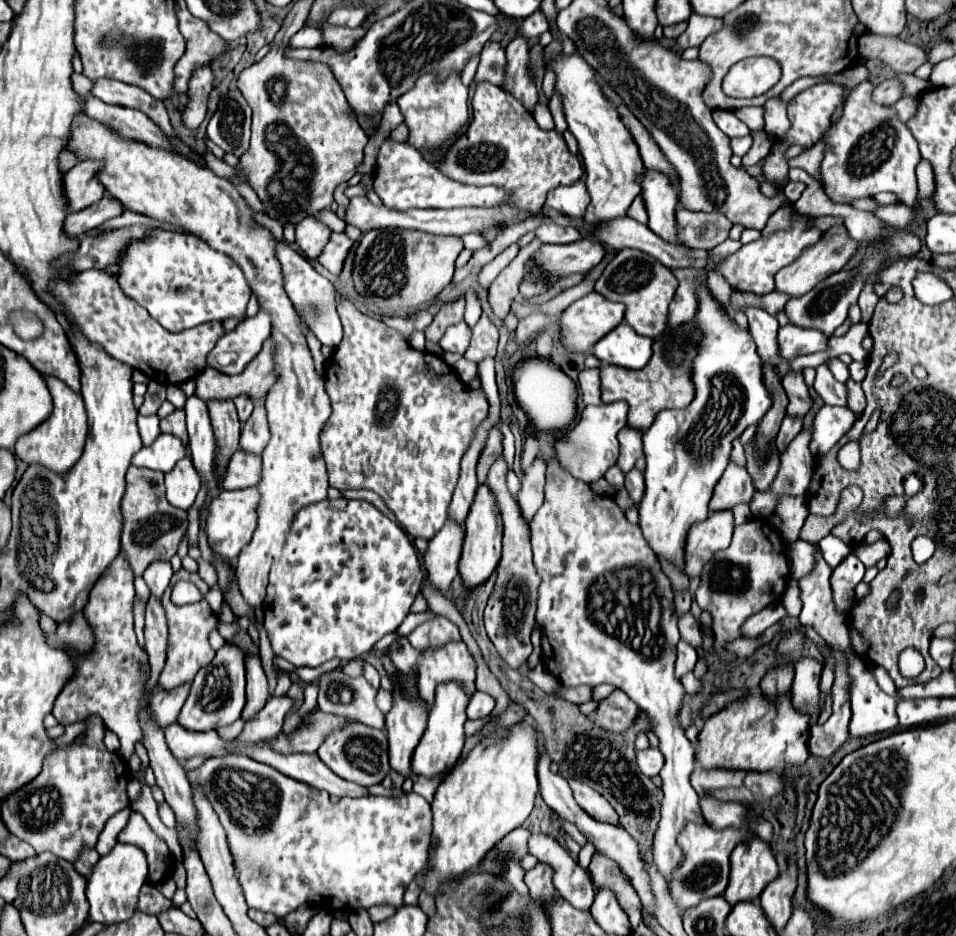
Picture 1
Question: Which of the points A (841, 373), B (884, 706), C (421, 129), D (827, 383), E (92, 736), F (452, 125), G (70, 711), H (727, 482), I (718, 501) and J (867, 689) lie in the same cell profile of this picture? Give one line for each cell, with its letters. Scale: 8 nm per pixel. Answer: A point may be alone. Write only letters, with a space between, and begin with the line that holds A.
A
B J
C F
D
E
G
H I

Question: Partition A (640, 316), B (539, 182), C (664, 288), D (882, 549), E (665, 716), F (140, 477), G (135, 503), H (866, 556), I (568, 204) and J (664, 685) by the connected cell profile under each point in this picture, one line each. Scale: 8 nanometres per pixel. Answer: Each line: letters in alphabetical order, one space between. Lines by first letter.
A C
B
D H
E J
F G
I

